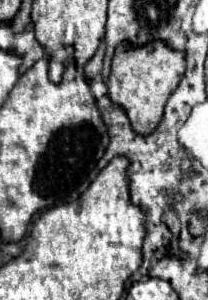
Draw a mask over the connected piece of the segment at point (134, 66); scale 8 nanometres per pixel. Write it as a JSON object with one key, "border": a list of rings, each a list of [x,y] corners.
{"border":[[[152,40],[142,46],[122,42],[112,58],[108,96],[112,98],[112,102],[120,104],[128,112],[132,128],[138,134],[150,134],[162,120],[166,100],[178,88],[178,82],[184,76],[184,72],[186,72],[186,54],[182,50],[170,48],[164,40]]]}

